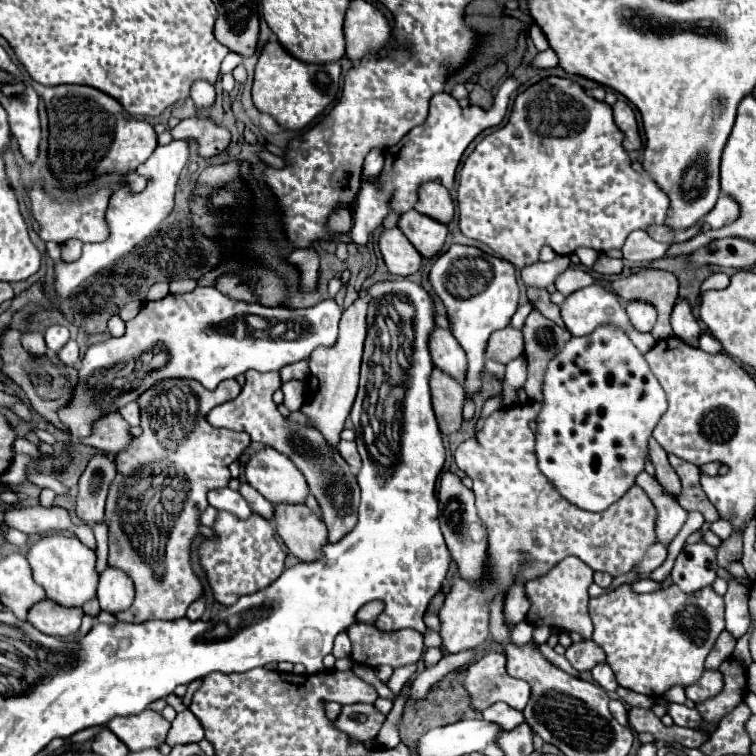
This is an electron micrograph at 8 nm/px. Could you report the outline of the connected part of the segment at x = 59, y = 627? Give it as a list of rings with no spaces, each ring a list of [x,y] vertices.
[[[40,600],[28,612],[28,622],[38,628],[42,634],[72,638],[80,630],[84,610],[82,608],[66,608],[56,604],[54,600]]]

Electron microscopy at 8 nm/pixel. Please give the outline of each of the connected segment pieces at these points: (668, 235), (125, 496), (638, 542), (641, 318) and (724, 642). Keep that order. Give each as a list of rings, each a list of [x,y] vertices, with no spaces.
[[[654,226],[652,230],[646,230],[654,240],[658,240],[658,242],[666,242],[666,244],[670,244],[672,240],[674,240],[674,230],[672,228],[666,228],[666,226]]]
[[[164,380],[138,398],[142,410],[140,426],[144,428],[144,432],[126,450],[114,456],[118,462],[118,474],[110,486],[106,500],[106,522],[110,528],[108,564],[124,570],[132,578],[136,588],[134,604],[128,610],[116,614],[120,622],[178,620],[202,594],[202,582],[192,568],[192,542],[200,528],[200,516],[208,508],[206,494],[208,490],[228,486],[230,462],[234,462],[250,444],[250,436],[246,432],[212,428],[206,422],[206,414],[218,404],[234,400],[238,394],[240,384],[236,380],[220,382],[216,390],[206,390],[196,380]]]
[[[526,402],[526,404],[514,404],[510,408],[500,408],[494,414],[490,414],[484,422],[484,428],[462,442],[458,450],[454,452],[454,460],[458,468],[474,480],[474,496],[476,496],[476,508],[482,524],[488,530],[488,554],[490,562],[486,562],[486,572],[492,578],[486,578],[486,582],[478,582],[474,586],[472,582],[466,582],[460,578],[448,592],[444,608],[440,610],[440,622],[442,622],[442,642],[448,652],[456,654],[458,650],[470,650],[478,648],[484,640],[490,638],[490,614],[486,614],[486,602],[498,594],[498,590],[510,590],[514,584],[524,584],[528,580],[540,578],[548,574],[560,560],[566,556],[578,556],[582,562],[586,562],[592,570],[608,572],[612,576],[628,574],[632,572],[644,558],[646,550],[656,542],[656,506],[648,498],[648,494],[634,484],[614,506],[602,510],[602,512],[588,512],[572,502],[566,502],[556,490],[554,484],[538,470],[538,458],[534,454],[536,438],[530,430],[530,422],[536,420],[538,410],[542,410],[542,402]]]
[[[630,300],[626,302],[626,312],[630,316],[630,322],[640,332],[650,332],[658,320],[658,310],[654,304],[646,300]]]
[[[724,630],[706,658],[706,670],[718,670],[720,664],[734,652],[734,646],[736,646],[736,638],[728,630]]]

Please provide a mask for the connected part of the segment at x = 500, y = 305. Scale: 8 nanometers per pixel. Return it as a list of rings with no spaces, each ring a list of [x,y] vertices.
[[[452,244],[448,252],[444,252],[430,270],[430,282],[434,292],[446,304],[448,320],[452,326],[452,334],[458,344],[464,348],[468,356],[468,372],[466,372],[466,394],[474,394],[482,380],[484,370],[484,352],[488,336],[494,330],[506,328],[510,324],[512,314],[518,308],[518,282],[516,282],[516,266],[498,256],[486,254],[476,246]]]

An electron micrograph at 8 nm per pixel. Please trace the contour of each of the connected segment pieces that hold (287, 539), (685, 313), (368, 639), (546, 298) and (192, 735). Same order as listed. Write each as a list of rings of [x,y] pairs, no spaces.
[[[276,506],[276,532],[300,562],[322,558],[322,546],[328,544],[326,524],[308,506]]]
[[[678,298],[670,316],[672,330],[678,338],[688,342],[690,346],[698,346],[698,336],[700,336],[700,326],[692,314],[692,306],[686,298]]]
[[[354,624],[348,630],[348,636],[352,640],[352,660],[370,668],[378,668],[382,664],[388,664],[392,668],[408,666],[408,664],[418,664],[422,654],[424,654],[424,642],[422,634],[418,630],[392,630],[392,632],[382,632],[374,624]]]
[[[548,292],[542,296],[542,302],[538,304],[538,310],[540,310],[548,320],[554,320],[558,326],[564,326],[562,316],[560,316],[560,310],[558,310],[558,306],[550,300],[550,294],[548,294]]]
[[[182,710],[182,712],[178,712],[178,716],[172,722],[166,742],[170,746],[176,746],[176,744],[200,742],[202,738],[204,738],[204,728],[202,728],[200,720],[190,710]]]

